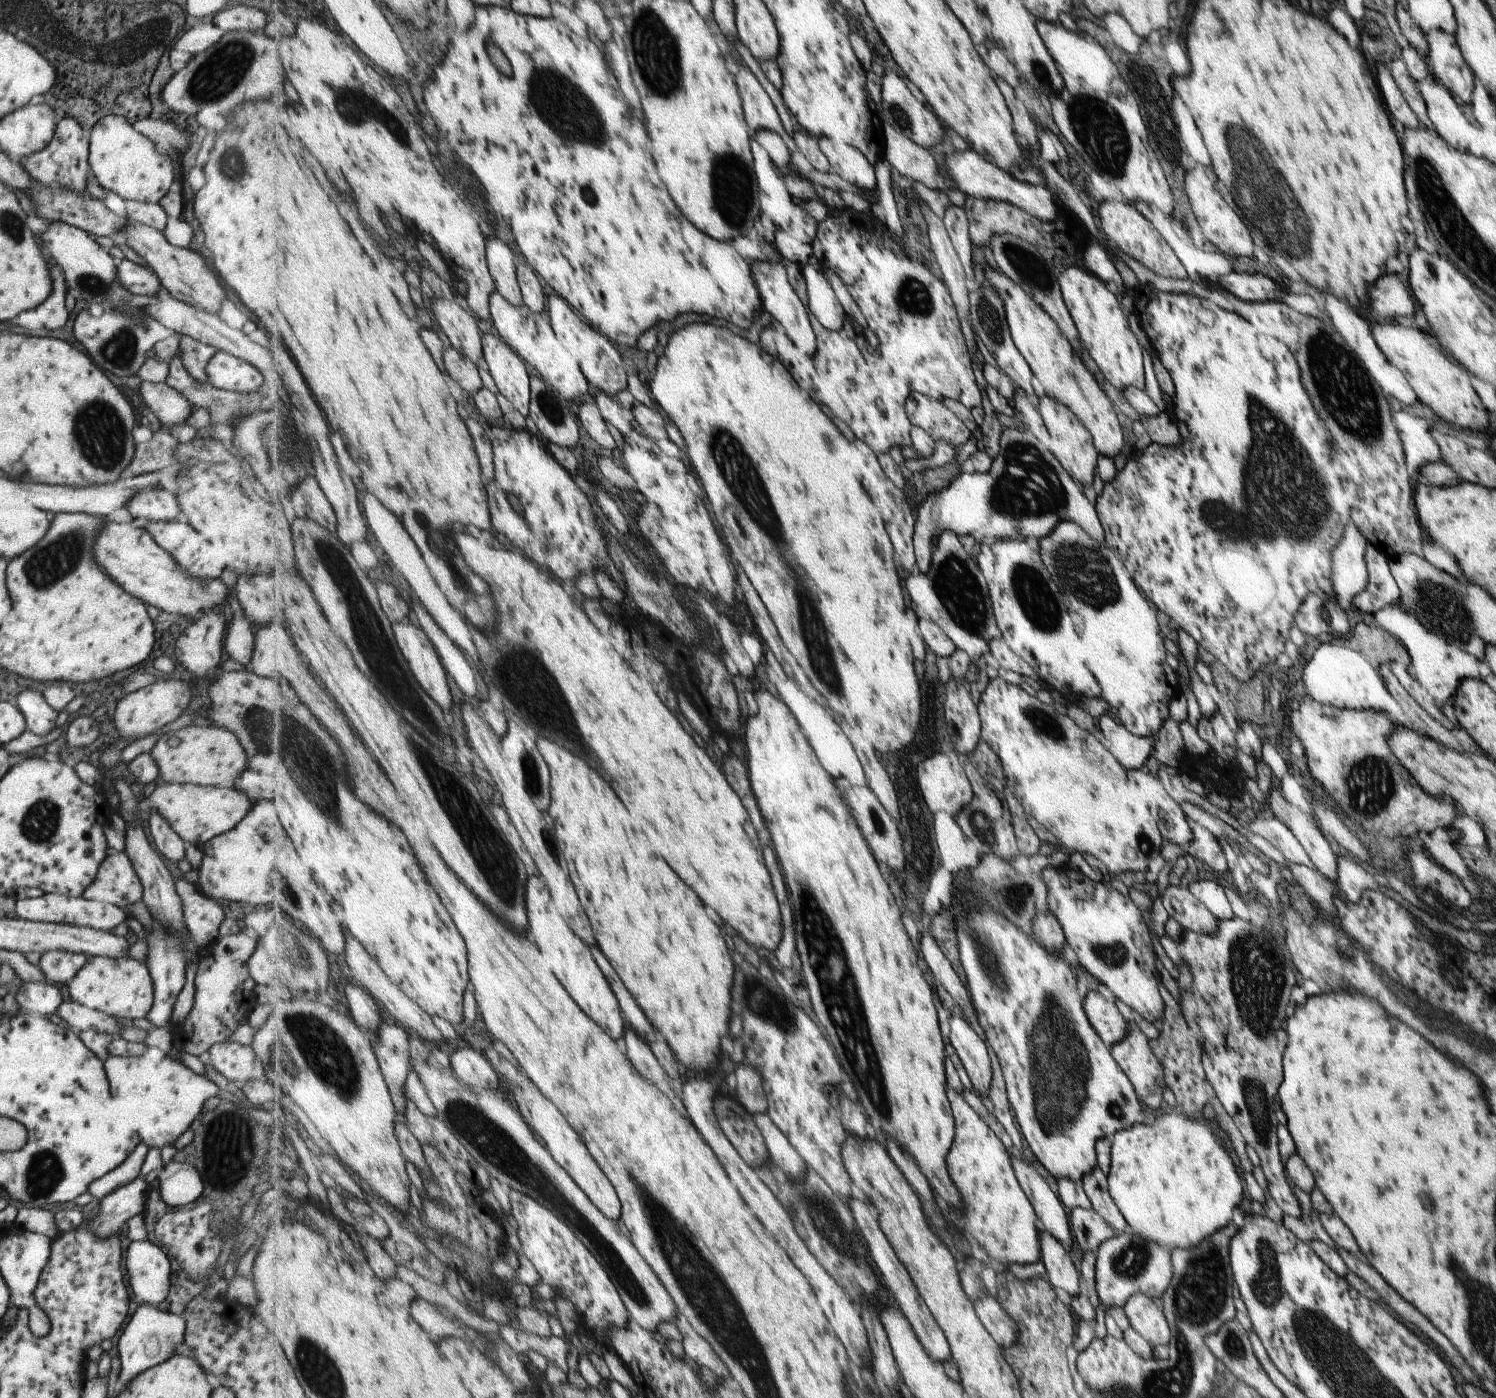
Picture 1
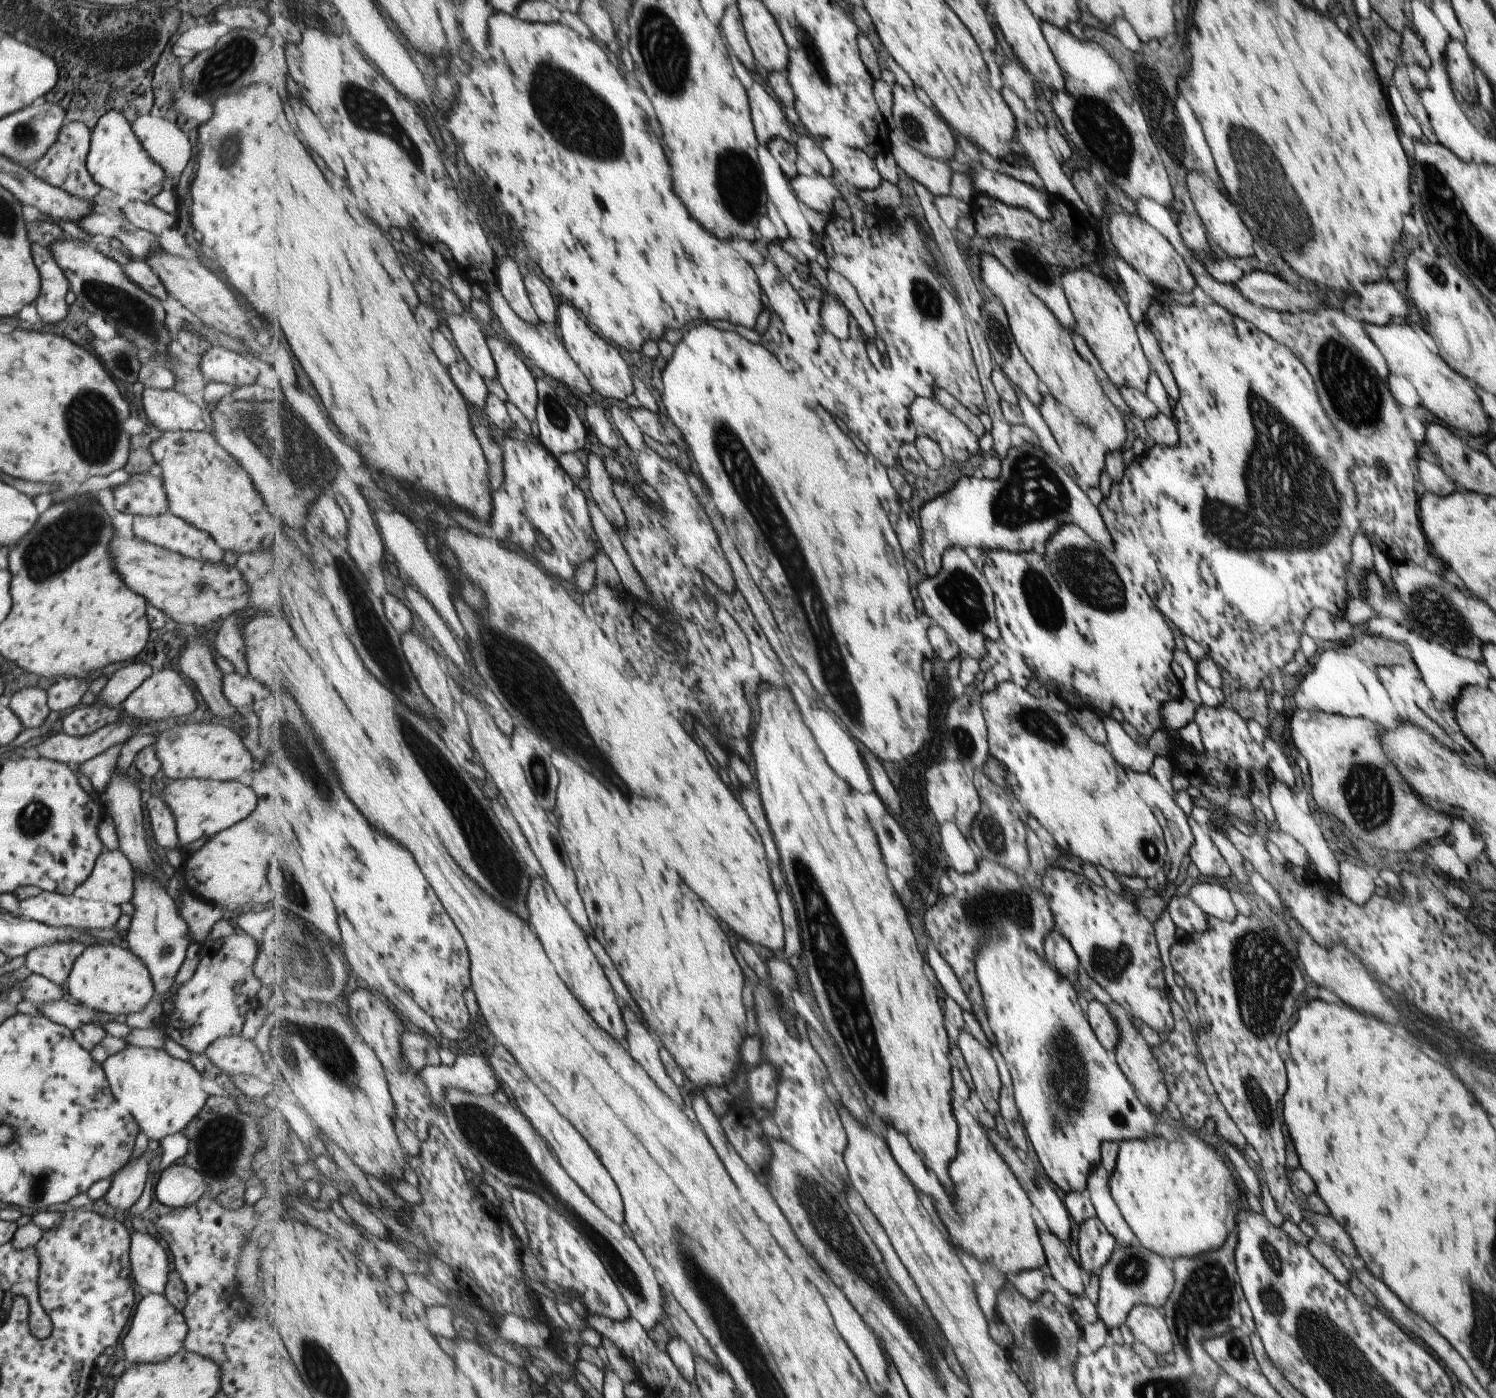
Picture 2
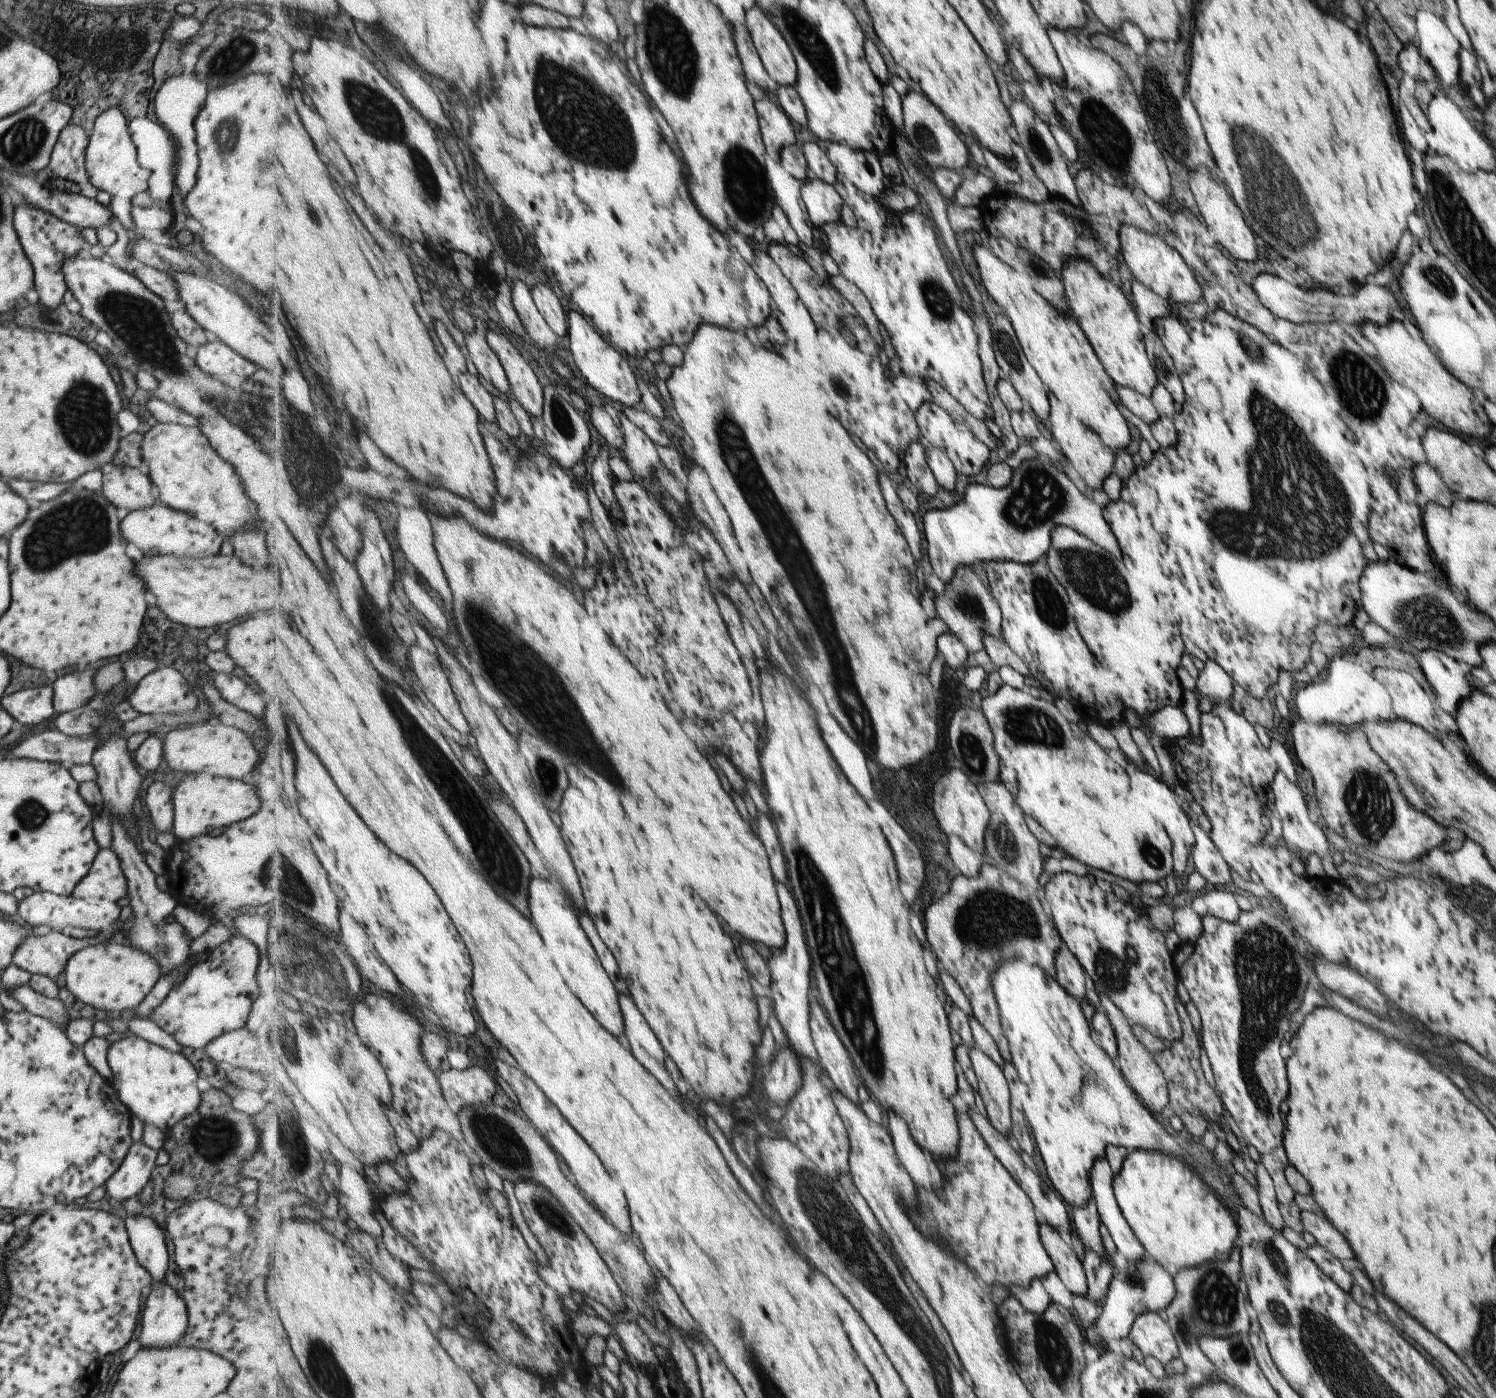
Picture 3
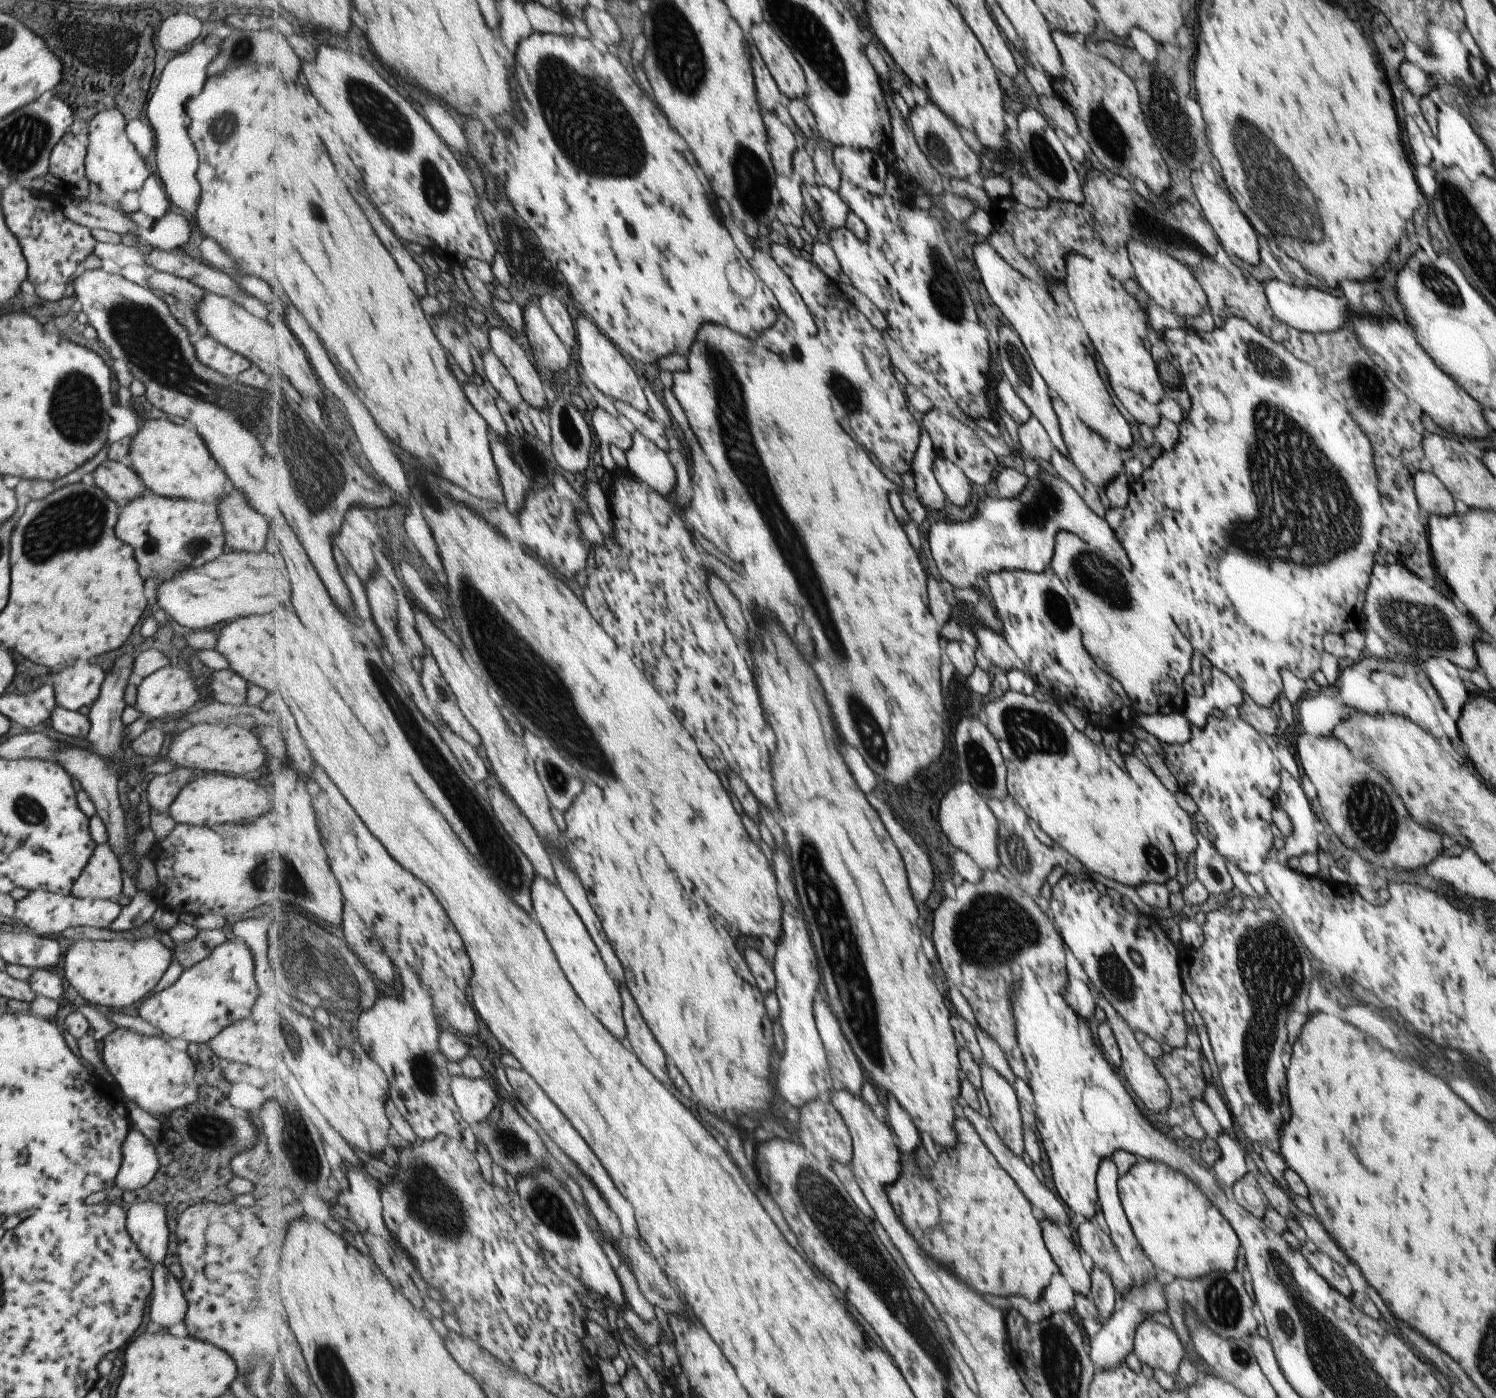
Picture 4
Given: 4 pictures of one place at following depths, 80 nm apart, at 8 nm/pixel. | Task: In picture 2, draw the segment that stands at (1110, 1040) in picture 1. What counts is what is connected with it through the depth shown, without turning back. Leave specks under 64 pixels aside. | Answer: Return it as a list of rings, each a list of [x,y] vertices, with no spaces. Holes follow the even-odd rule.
[[[1096,1000],[1090,1001],[1087,1007],[1087,1016],[1090,1027],[1097,1034],[1099,1044],[1102,1044],[1102,1047],[1113,1055],[1118,1041],[1118,1028],[1106,1007]]]

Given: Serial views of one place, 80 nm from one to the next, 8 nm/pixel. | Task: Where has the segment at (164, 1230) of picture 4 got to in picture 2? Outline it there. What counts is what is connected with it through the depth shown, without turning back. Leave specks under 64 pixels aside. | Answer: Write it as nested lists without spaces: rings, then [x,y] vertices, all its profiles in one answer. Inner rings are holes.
[[[132,1231],[128,1257],[131,1279],[143,1294],[164,1294],[167,1276],[167,1254],[164,1248],[148,1233]]]

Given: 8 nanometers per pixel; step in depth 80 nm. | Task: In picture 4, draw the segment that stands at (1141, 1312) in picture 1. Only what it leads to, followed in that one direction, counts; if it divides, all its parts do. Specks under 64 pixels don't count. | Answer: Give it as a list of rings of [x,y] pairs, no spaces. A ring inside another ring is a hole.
[[[1150,1319],[1141,1323],[1134,1331],[1134,1354],[1138,1361],[1153,1369],[1161,1369],[1165,1374],[1177,1374],[1177,1366],[1185,1356],[1185,1346],[1169,1327],[1164,1327]]]

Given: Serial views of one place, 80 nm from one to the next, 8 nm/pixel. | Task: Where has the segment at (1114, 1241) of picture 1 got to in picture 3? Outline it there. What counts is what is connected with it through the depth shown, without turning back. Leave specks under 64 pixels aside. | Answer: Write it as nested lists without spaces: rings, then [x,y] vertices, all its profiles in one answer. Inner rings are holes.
[[[1144,1256],[1139,1263],[1125,1262],[1125,1268],[1113,1265],[1112,1279],[1110,1280],[1105,1298],[1101,1305],[1101,1316],[1096,1318],[1093,1325],[1085,1330],[1088,1343],[1095,1347],[1103,1342],[1118,1342],[1121,1338],[1128,1338],[1130,1328],[1139,1315],[1147,1311],[1155,1313],[1165,1310],[1174,1300],[1173,1275],[1164,1266]]]

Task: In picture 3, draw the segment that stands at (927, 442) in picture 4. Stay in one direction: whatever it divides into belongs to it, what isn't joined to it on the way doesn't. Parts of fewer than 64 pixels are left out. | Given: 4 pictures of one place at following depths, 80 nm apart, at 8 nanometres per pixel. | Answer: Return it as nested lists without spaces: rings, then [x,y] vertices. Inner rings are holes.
[[[920,440],[910,446],[907,451],[907,475],[908,483],[916,490],[923,490],[925,494],[935,498],[938,484],[935,482],[934,472],[929,466],[926,454],[928,446]]]

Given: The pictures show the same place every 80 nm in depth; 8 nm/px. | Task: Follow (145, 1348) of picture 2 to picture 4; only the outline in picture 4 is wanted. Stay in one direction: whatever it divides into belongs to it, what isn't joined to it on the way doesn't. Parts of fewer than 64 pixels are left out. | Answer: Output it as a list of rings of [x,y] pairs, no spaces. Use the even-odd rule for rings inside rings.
[[[164,1262],[152,1264],[149,1328],[165,1329],[184,1319],[186,1300],[178,1281]]]

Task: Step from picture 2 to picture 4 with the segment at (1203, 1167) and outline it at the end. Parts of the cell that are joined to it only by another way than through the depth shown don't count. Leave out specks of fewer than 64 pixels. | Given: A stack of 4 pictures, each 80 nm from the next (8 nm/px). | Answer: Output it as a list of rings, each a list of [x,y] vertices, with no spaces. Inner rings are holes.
[[[1136,1160],[1116,1185],[1132,1233],[1160,1277],[1193,1280],[1211,1271],[1235,1270],[1239,1242],[1234,1229],[1182,1173],[1163,1163]]]

